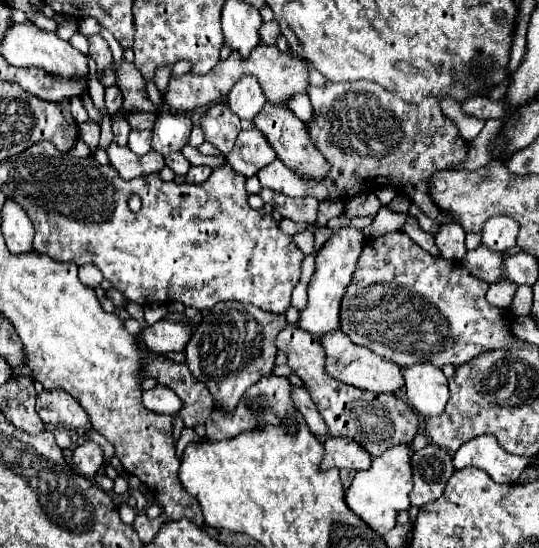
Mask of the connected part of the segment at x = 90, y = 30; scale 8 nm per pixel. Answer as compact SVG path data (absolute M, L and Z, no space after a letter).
M82 18L82 20L78 22L78 32L84 34L84 36L98 34L98 32L100 32L100 24L98 24L94 18Z

